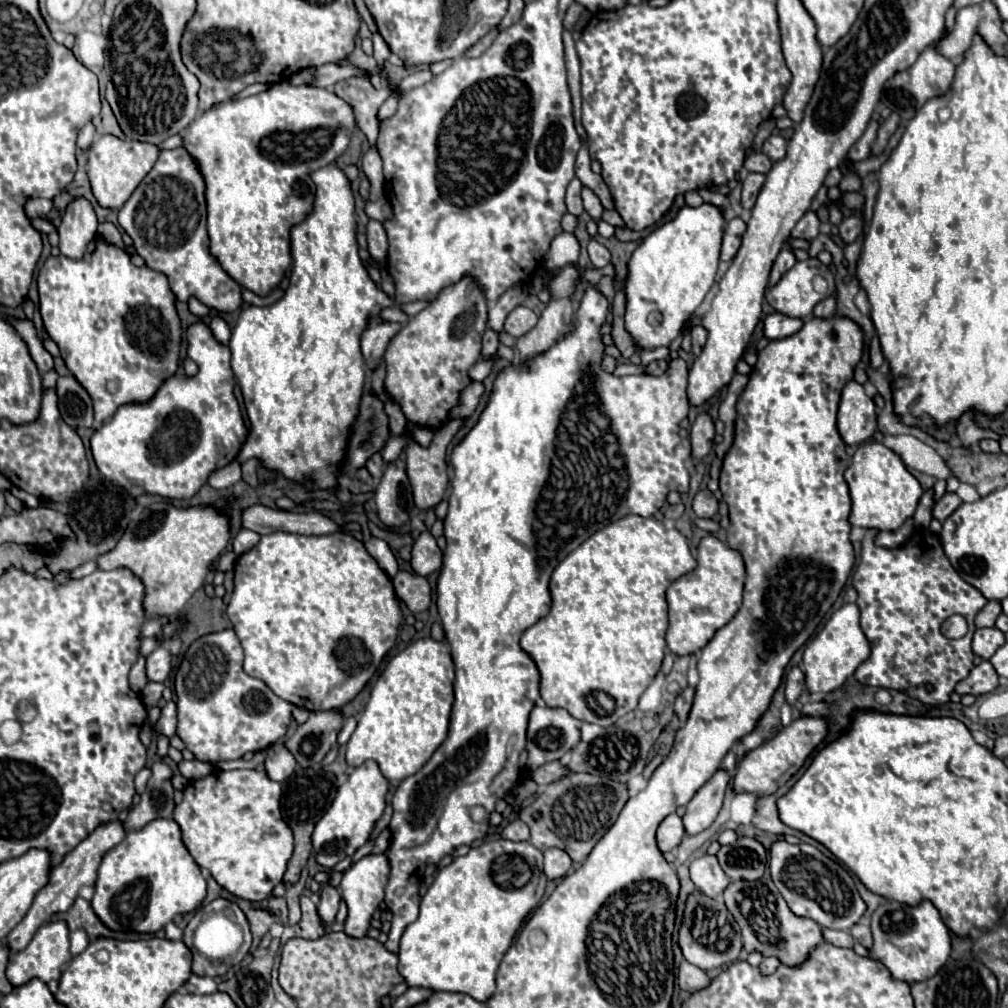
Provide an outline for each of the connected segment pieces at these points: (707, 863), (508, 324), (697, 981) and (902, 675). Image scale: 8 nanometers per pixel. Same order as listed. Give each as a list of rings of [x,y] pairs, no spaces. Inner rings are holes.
[[[711,854],[695,858],[691,862],[689,870],[691,870],[691,880],[695,882],[695,886],[711,898],[721,896],[723,890],[729,886],[729,878],[721,870],[717,858],[711,856]]]
[[[517,306],[505,320],[503,330],[507,334],[511,334],[513,338],[519,338],[523,334],[527,334],[527,330],[531,330],[531,326],[535,326],[535,314],[525,308],[525,306]]]
[[[683,960],[683,962],[679,964],[679,976],[677,976],[677,982],[679,982],[679,988],[681,988],[681,990],[695,992],[695,990],[707,986],[709,976],[707,976],[703,970],[699,970],[697,966],[691,966],[689,962]]]
[[[877,528],[865,530],[861,562],[853,574],[853,586],[859,592],[861,628],[871,644],[869,658],[853,676],[861,684],[893,688],[923,704],[945,704],[955,684],[967,678],[973,668],[973,620],[987,604],[987,598],[983,598],[975,586],[959,578],[937,534],[917,528],[899,548],[877,546],[873,540],[877,534]],[[953,614],[961,614],[969,624],[969,632],[959,640],[949,640],[939,630],[941,622]],[[927,684],[933,686],[931,692],[925,688]]]

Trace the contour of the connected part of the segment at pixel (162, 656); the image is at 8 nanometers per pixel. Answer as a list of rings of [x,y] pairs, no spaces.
[[[159,646],[147,656],[147,678],[153,682],[163,682],[171,672],[171,652]]]

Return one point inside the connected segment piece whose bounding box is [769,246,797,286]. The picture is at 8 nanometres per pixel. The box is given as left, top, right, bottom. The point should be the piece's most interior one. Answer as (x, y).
(786, 259)

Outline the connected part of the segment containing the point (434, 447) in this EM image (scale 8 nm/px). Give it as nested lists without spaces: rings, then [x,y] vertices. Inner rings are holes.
[[[449,420],[445,426],[441,426],[431,444],[429,446],[421,446],[417,442],[409,442],[407,450],[405,450],[405,468],[407,468],[407,476],[411,480],[411,488],[413,488],[413,498],[415,498],[415,506],[419,510],[429,510],[429,508],[435,508],[443,498],[445,498],[445,492],[447,492],[447,482],[449,482],[449,476],[447,476],[447,466],[445,466],[445,450],[447,450],[447,444],[451,442],[451,438],[455,436],[455,432],[459,430],[463,422],[461,420]]]

